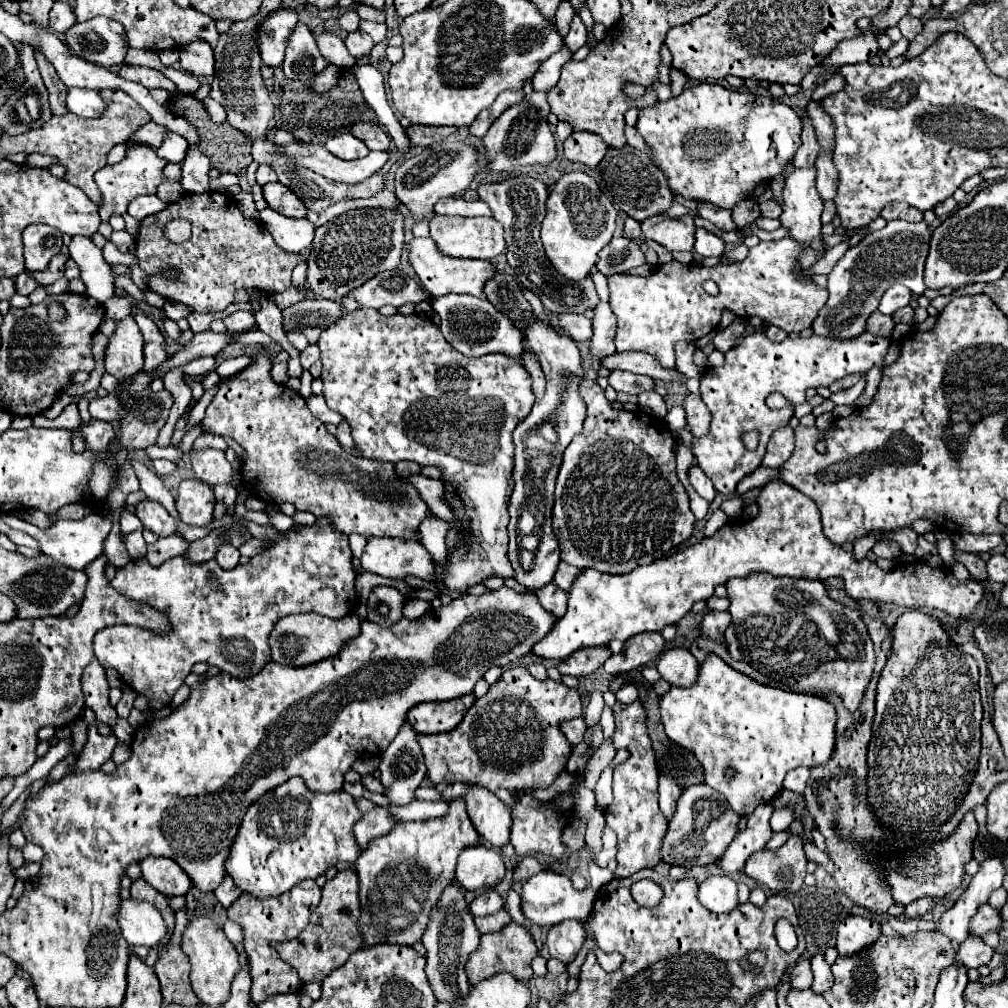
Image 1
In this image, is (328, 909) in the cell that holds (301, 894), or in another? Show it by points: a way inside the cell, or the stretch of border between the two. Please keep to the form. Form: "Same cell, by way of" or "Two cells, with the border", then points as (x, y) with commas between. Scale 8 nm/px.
Two cells, with the border (303, 983), (296, 969), (289, 966), (280, 957), (276, 945), (296, 940), (305, 931), (305, 928), (309, 925), (312, 911), (320, 904), (321, 889)

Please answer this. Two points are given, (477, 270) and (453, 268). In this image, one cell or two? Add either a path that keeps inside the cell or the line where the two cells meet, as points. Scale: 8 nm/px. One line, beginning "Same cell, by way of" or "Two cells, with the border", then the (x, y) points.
Same cell, by way of (465, 265)

